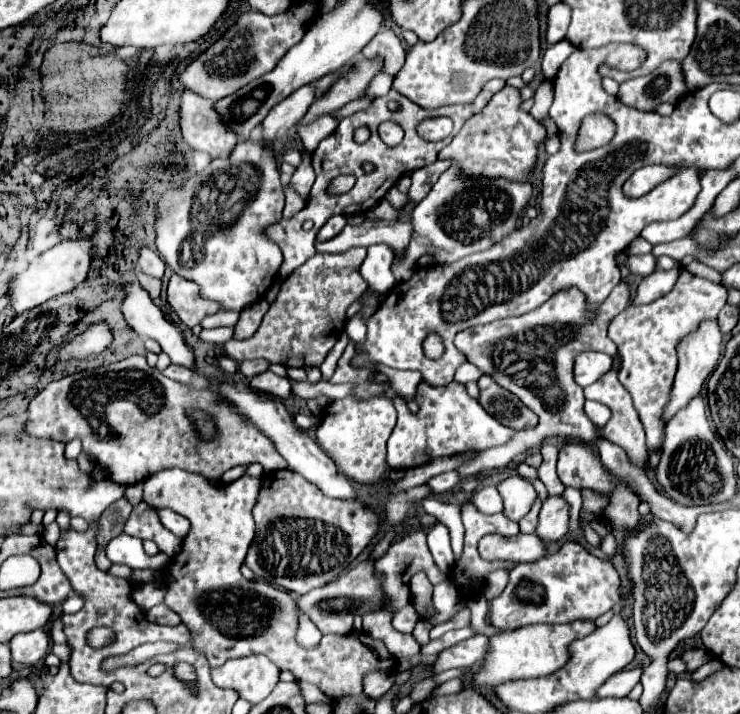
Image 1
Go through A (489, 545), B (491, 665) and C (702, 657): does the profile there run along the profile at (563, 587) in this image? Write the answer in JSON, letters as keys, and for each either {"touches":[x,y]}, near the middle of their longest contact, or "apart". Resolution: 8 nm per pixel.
{"A":{"touches":[532,561]},"B":{"touches":[550,622]},"C":"apart"}

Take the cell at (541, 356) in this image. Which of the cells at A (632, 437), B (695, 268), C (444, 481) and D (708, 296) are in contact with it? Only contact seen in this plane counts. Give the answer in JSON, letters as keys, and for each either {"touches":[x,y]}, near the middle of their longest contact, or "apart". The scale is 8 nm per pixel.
{"A":{"touches":[620,447]},"B":"apart","C":{"touches":[459,474]},"D":{"touches":[609,325]}}

